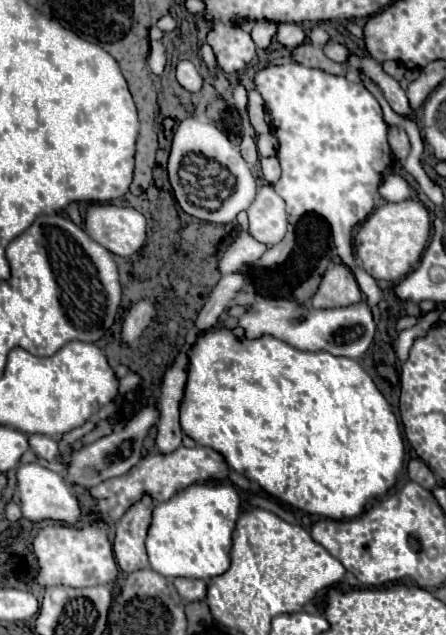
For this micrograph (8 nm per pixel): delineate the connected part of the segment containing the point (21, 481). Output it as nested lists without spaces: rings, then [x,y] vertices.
[[[36,462],[30,464],[18,464],[16,468],[16,490],[18,490],[18,498],[20,498],[20,508],[22,514],[32,520],[32,522],[40,522],[40,520],[62,520],[66,524],[74,524],[80,516],[80,506],[78,500],[72,492],[70,486],[66,486],[64,478]]]

